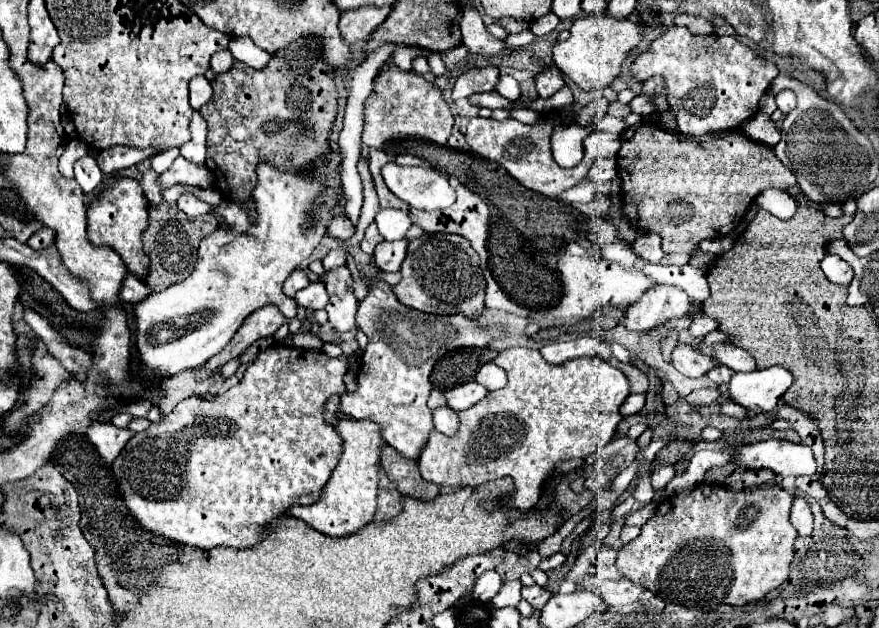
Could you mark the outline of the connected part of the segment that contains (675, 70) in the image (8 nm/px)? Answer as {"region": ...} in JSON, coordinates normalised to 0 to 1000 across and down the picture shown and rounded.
{"region":[[[761,43],[754,59],[743,65],[738,81],[729,84],[718,116],[725,129],[734,132],[743,119],[754,119],[759,132],[759,154],[763,177],[770,183],[770,209],[777,215],[802,215],[811,209],[829,209],[838,205],[848,189],[861,180],[863,158],[873,148],[877,129],[886,119],[886,110],[882,100],[870,97],[863,91],[852,72],[845,72],[836,59],[818,59],[818,56],[786,56],[782,43]]]}

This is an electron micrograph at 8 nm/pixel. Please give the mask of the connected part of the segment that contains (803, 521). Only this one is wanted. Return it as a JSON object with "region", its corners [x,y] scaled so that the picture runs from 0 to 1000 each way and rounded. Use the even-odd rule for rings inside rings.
{"region":[[[904,791],[900,807],[900,836],[907,842],[909,852],[920,852],[925,846],[925,820],[923,807],[914,791]]]}

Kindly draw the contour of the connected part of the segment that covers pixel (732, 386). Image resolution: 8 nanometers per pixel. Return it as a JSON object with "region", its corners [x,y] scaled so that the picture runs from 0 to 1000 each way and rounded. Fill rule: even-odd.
{"region":[[[886,581],[854,594],[836,594],[829,607],[829,635],[852,654],[870,658],[884,648],[884,639],[900,613],[902,597]]]}

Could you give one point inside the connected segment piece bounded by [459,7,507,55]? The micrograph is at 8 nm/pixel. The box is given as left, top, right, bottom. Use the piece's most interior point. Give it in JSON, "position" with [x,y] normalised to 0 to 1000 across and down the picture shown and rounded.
{"position":[540,59]}

